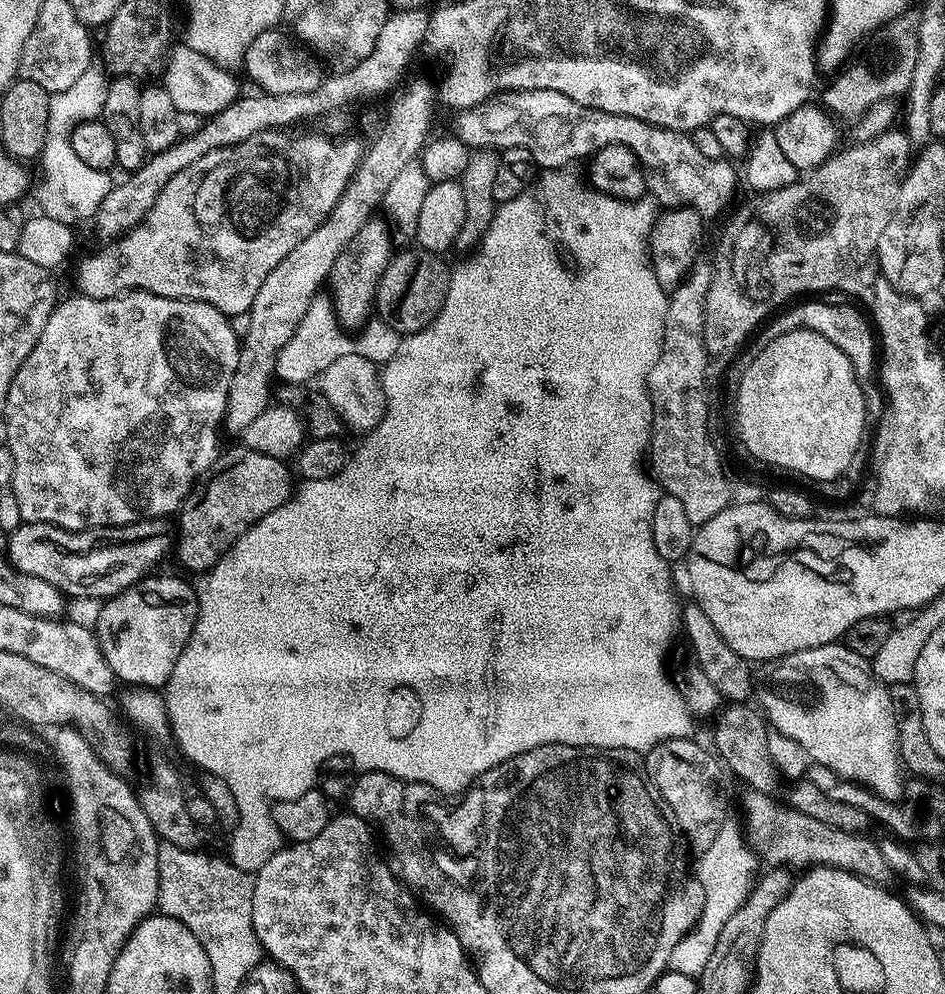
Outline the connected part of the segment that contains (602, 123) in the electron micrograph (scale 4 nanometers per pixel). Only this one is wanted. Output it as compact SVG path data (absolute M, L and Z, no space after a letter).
M505 90L495 93L479 101L473 108L468 108L456 120L454 135L461 142L467 144L469 149L478 150L483 146L489 146L494 150L505 148L525 148L530 150L534 162L541 169L551 170L564 168L566 160L576 160L579 156L591 157L599 148L605 148L610 144L624 144L630 150L634 150L636 156L656 176L661 176L668 183L668 188L677 196L681 205L693 208L705 218L716 216L732 200L736 192L736 172L731 168L727 159L715 160L702 154L698 146L694 146L691 135L675 132L669 128L654 128L644 120L619 116L609 112L599 112L593 108L582 106L566 94L558 94L558 90Z

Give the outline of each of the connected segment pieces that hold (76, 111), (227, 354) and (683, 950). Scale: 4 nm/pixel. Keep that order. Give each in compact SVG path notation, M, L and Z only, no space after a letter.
M90 66L78 78L78 82L74 82L74 86L51 93L48 98L50 112L46 118L46 138L38 160L44 167L44 177L40 180L39 211L55 220L73 222L79 216L93 217L98 206L102 206L102 198L106 198L114 186L114 180L111 180L108 172L99 172L86 166L86 162L80 161L78 154L74 154L74 146L70 146L73 130L83 120L97 119L104 111L106 72L103 67L100 68Z
M129 290L120 293L118 296L111 296L105 300L98 298L90 298L73 294L57 303L56 308L50 314L50 318L46 322L46 330L42 330L42 338L38 338L38 342L34 346L34 350L30 350L30 354L26 358L26 362L22 362L22 366L18 370L18 374L14 374L14 382L10 382L10 390L6 394L6 410L2 413L4 420L4 436L6 439L6 447L10 450L10 454L14 454L14 478L12 479L12 489L14 490L14 498L18 498L18 510L20 511L20 519L26 524L53 524L59 528L66 530L74 530L81 532L87 528L121 528L124 524L133 524L139 520L149 518L168 518L179 513L180 506L184 499L192 492L192 487L197 480L212 468L212 464L216 461L218 455L218 447L216 448L216 428L221 425L224 410L226 406L226 398L228 397L228 386L230 378L234 374L234 370L238 366L238 358L240 357L241 341L238 339L238 332L232 329L233 321L224 313L218 311L213 304L207 304L201 300L179 300L178 298L170 298L169 296L159 296L153 292L145 292L143 290Z
M732 818L725 819L722 830L714 838L710 850L699 853L696 864L695 883L700 884L703 892L704 908L700 918L680 942L672 949L667 967L678 974L699 977L700 971L710 962L710 954L714 954L714 942L718 942L718 934L722 934L722 926L730 922L730 914L746 902L748 893L757 879L756 856L748 849L749 843L739 826Z

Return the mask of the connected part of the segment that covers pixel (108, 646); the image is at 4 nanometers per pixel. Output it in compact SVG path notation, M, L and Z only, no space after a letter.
M149 574L143 580L119 592L117 596L105 599L96 616L94 635L100 648L104 651L106 662L110 666L113 677L125 685L142 684L146 688L159 689L167 685L170 674L174 670L174 662L178 662L178 654L182 654L184 641L190 638L192 627L196 621L196 590L191 583L179 580L176 576L156 576Z

